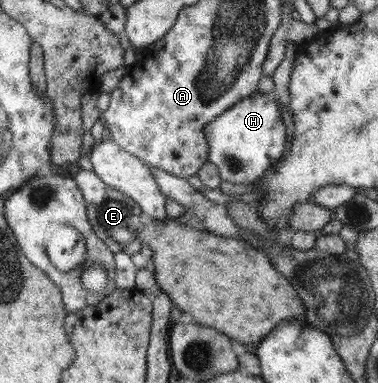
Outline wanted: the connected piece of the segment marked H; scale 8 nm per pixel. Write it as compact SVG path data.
M255 91L236 102L204 126L204 136L208 144L208 162L217 166L222 180L233 184L251 185L264 176L284 156L288 142L275 92Z

